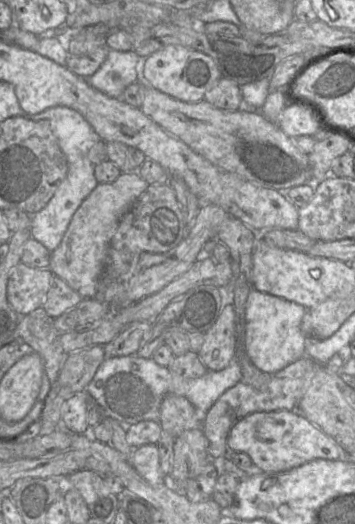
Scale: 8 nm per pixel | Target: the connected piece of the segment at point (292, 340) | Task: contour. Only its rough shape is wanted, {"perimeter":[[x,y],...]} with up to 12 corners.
{"perimeter":[[251,289],[245,352],[274,374],[306,356],[306,308]]}

